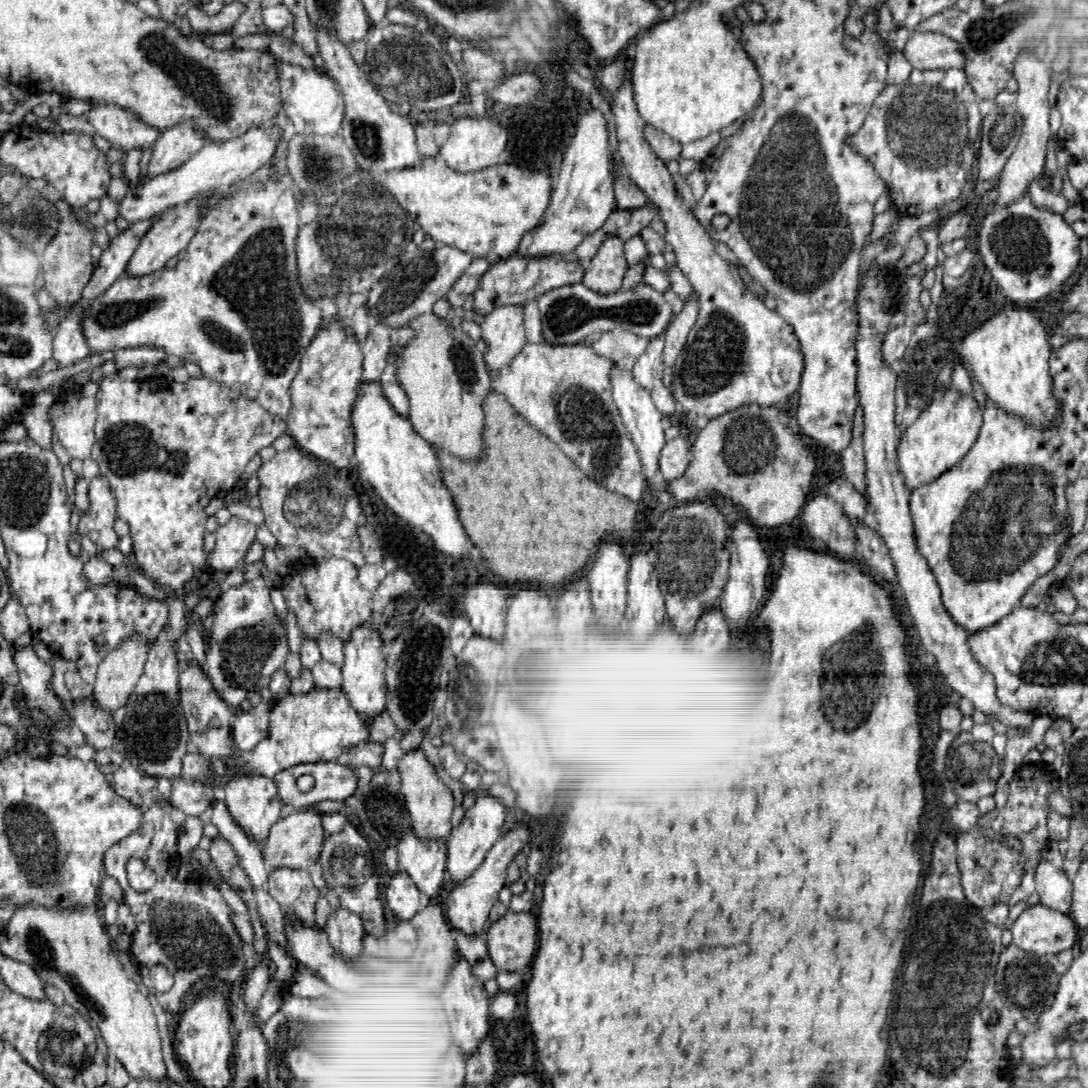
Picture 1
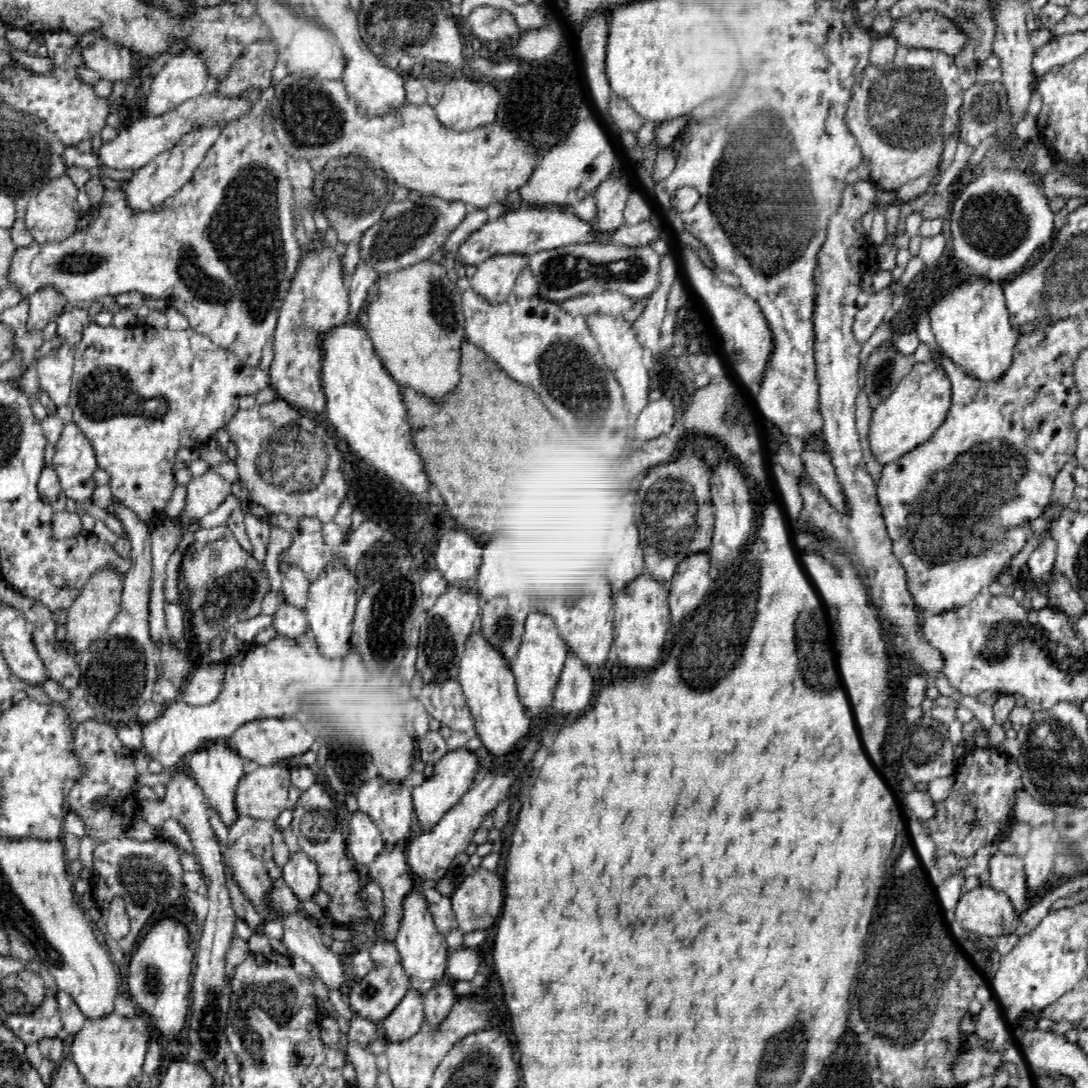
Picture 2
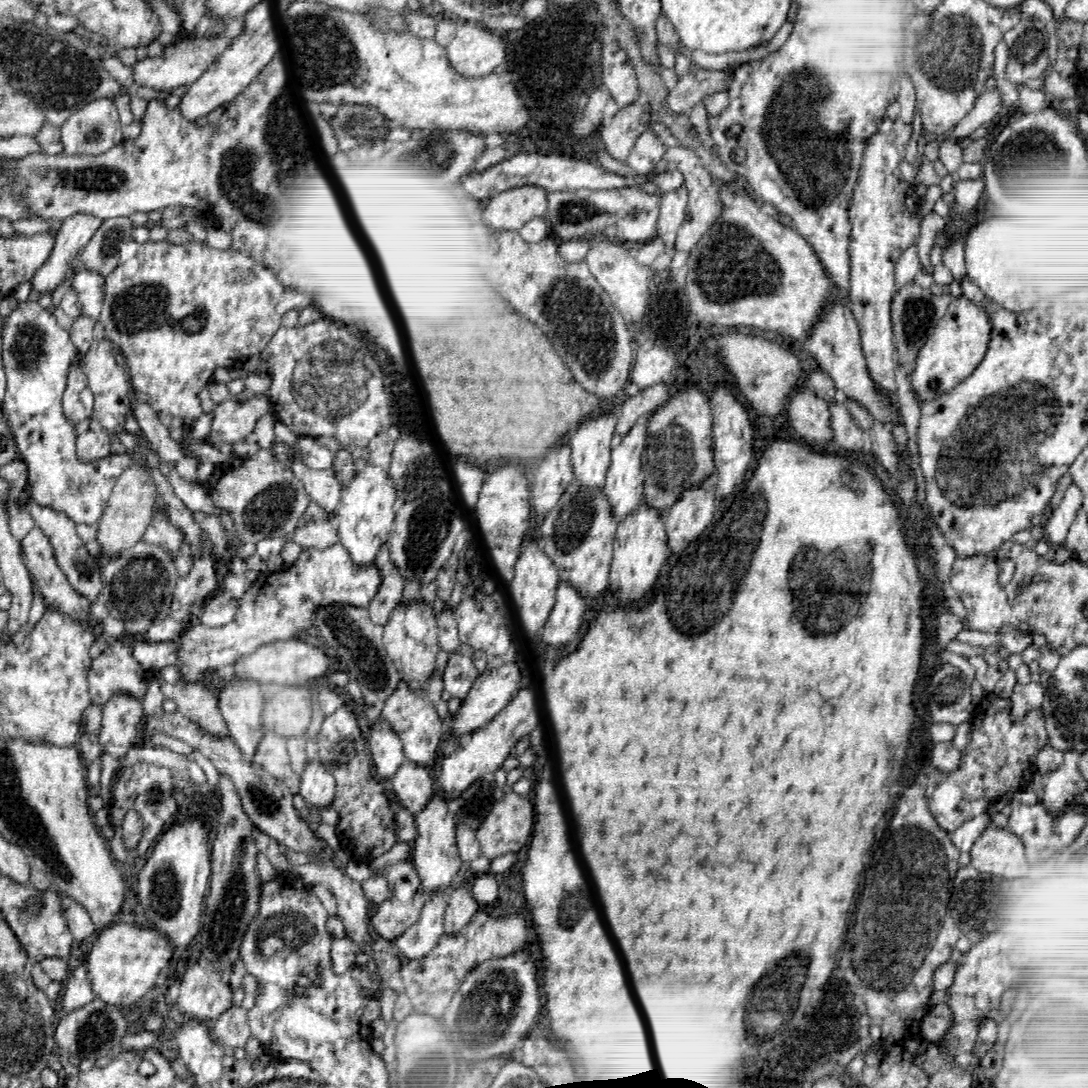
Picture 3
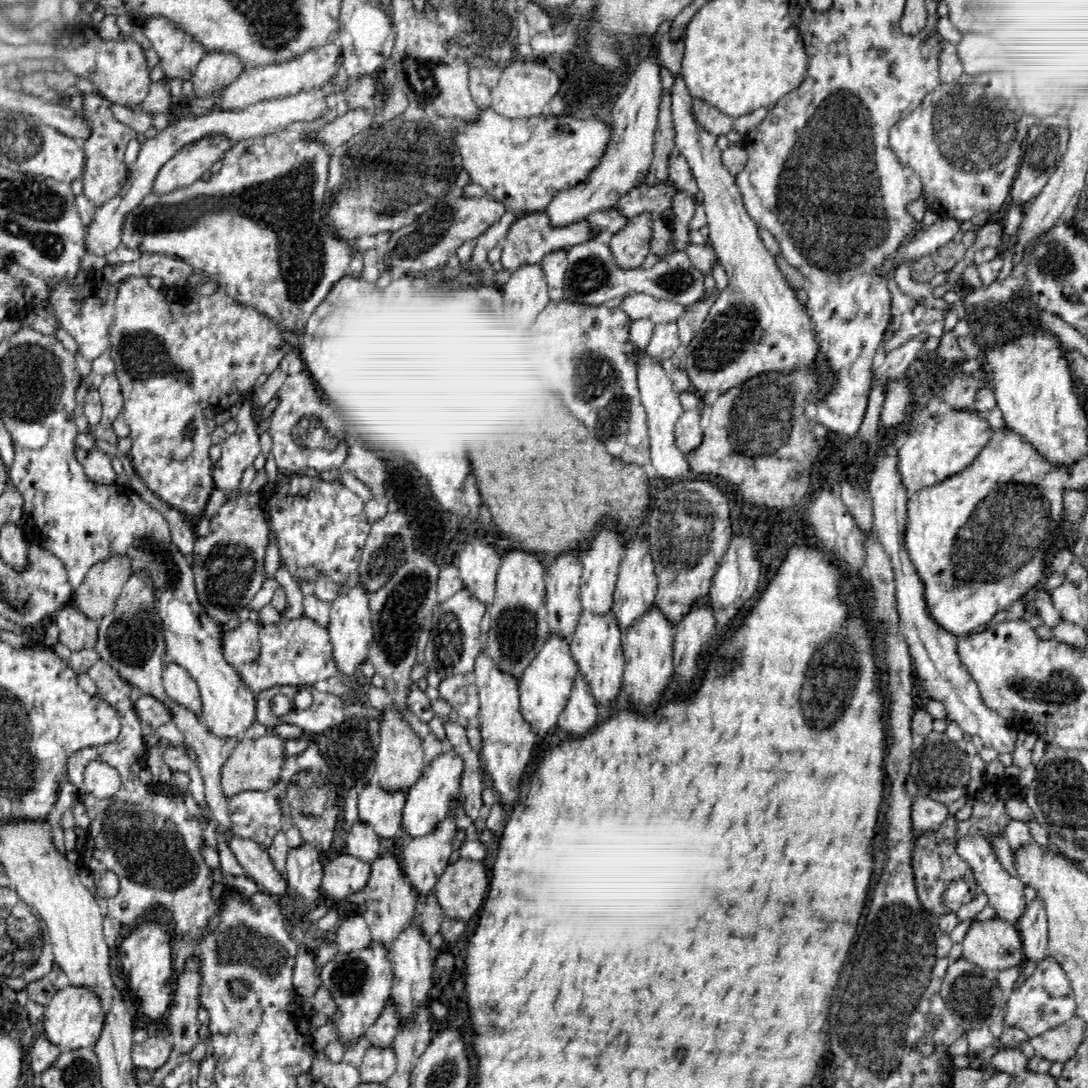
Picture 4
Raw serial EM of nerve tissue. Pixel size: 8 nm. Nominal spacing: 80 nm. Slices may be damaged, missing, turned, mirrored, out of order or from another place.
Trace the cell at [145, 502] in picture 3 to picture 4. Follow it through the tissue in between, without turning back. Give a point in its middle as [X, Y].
[97, 597]

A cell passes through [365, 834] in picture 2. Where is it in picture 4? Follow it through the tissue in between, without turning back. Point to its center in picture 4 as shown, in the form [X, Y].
[363, 843]

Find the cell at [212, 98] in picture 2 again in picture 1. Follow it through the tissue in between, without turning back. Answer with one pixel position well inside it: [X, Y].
[220, 165]

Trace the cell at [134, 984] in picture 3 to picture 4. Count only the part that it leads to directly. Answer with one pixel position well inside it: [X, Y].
[74, 1019]

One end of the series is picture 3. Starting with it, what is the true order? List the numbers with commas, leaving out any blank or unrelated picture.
3, 2, 1, 4

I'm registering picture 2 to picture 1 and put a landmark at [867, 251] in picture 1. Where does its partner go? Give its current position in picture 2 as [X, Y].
[838, 229]

